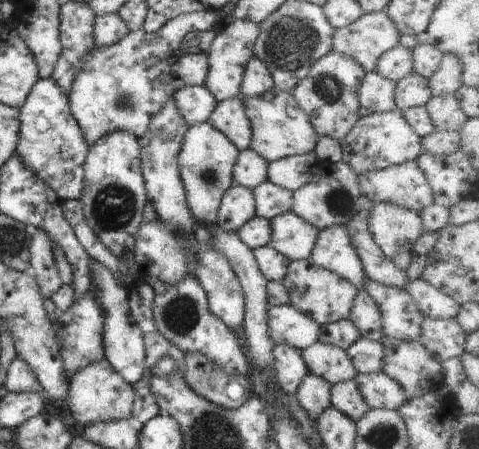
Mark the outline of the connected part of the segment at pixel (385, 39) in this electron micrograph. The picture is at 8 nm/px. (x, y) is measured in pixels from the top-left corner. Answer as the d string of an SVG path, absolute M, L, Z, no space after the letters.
M382 10L366 13L348 26L337 29L333 36L332 46L333 50L339 52L342 56L355 60L367 73L375 70L378 59L382 54L398 46L400 35L394 23Z

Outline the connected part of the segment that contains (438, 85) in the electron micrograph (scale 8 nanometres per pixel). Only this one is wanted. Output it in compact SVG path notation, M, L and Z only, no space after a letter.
M443 55L438 70L429 78L429 87L432 97L456 95L460 92L462 65L459 57Z

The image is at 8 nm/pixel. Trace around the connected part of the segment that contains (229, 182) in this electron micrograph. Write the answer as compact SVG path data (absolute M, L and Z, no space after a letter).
M211 124L189 127L179 154L179 173L186 191L188 208L197 224L217 222L221 198L233 184L233 166L239 150Z

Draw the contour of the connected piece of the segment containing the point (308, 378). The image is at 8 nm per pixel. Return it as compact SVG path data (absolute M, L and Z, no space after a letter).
M309 372L302 379L294 397L315 423L323 411L331 406L331 384Z

